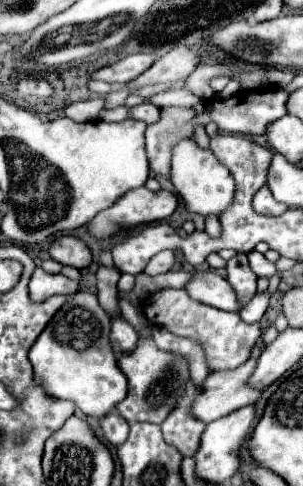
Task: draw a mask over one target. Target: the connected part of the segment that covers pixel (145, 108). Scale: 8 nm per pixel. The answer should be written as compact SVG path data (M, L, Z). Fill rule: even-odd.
M152 103L138 105L138 107L132 107L132 117L142 119L142 121L146 121L150 125L150 123L156 123L160 119L160 109L156 105L152 105Z

